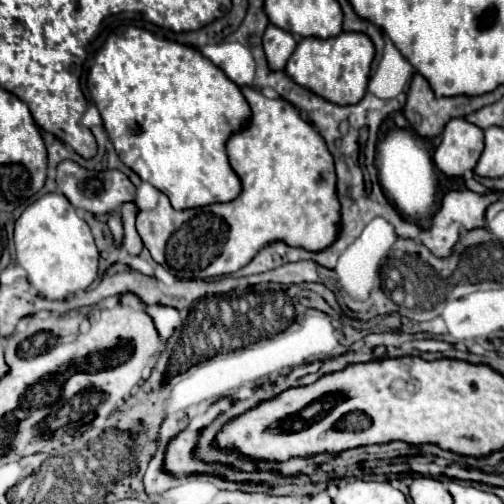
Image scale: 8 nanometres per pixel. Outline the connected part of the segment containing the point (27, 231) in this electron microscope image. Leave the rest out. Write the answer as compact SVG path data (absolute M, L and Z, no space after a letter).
M60 193L42 195L24 209L16 221L14 243L18 265L26 271L30 285L46 299L66 299L86 289L96 279L100 253L94 245L90 227Z

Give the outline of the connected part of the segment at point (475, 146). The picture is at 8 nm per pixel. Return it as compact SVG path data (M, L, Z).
M452 119L444 127L442 143L434 153L434 163L448 177L462 177L466 171L474 171L482 151L484 137L480 127L466 119Z

